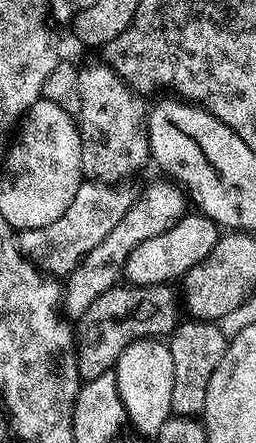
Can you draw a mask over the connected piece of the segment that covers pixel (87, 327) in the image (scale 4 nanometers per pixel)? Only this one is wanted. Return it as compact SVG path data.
M171 285L133 286L130 292L121 294L123 287L115 286L111 292L98 296L90 308L79 318L74 326L76 339L76 363L80 369L81 379L87 380L94 376L102 376L102 372L112 370L122 352L131 342L141 338L163 339L171 335L181 321L182 306L176 303L176 294Z

